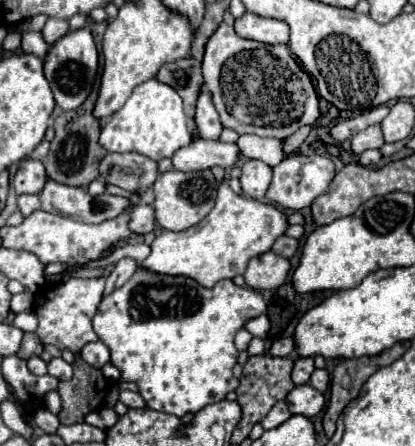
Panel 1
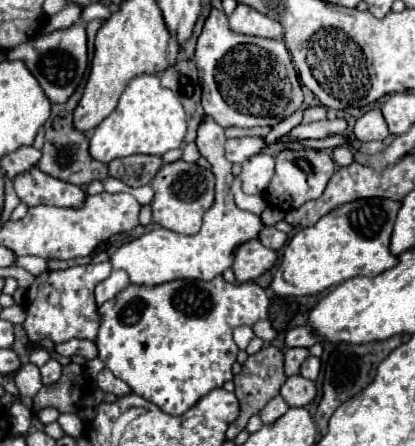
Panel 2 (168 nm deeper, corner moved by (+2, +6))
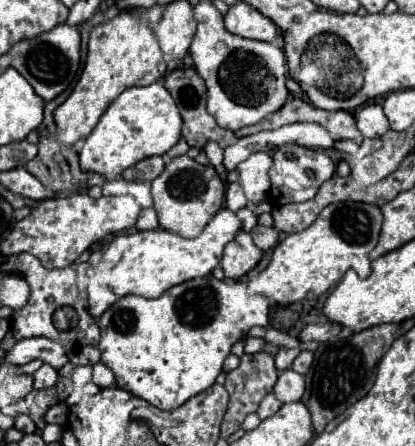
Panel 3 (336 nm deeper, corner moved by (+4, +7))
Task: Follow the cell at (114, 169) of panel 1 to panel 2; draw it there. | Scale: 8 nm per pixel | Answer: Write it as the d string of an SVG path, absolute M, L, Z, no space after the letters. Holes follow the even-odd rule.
M130 155L108 165L110 175L124 181L130 187L146 185L154 179L158 169L162 167L162 159L154 155Z

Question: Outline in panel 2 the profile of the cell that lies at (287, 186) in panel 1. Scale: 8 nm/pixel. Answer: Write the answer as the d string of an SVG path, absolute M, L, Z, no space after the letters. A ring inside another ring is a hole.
M316 149L280 151L276 155L276 173L264 193L264 199L268 201L270 207L276 207L280 211L296 209L310 199L318 199L324 193L332 173L334 173L334 161L326 151L316 151Z

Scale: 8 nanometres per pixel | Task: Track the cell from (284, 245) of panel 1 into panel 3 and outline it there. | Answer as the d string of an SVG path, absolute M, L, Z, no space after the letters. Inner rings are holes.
M256 226L252 232L252 238L254 238L254 244L260 248L260 250L270 250L278 244L280 236L274 228L266 228L266 226Z

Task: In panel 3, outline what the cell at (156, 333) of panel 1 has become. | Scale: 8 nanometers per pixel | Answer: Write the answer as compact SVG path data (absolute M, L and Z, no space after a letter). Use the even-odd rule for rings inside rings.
M214 276L182 282L168 288L158 298L128 294L116 300L114 306L108 308L98 320L102 330L102 338L98 342L102 364L114 372L116 384L122 390L132 392L158 410L174 410L216 382L216 376L222 372L222 364L230 354L232 344L238 342L248 328L268 326L268 310L270 300L266 296L250 296L246 292L246 282L216 280Z

